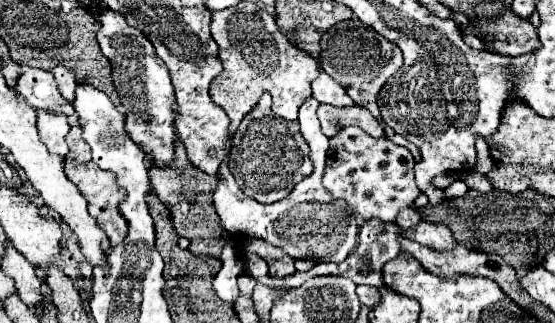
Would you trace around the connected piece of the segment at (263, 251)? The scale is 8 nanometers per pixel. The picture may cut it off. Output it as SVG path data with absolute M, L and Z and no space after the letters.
M252 238L244 250L246 252L256 252L258 256L262 256L268 262L272 278L286 278L286 276L296 272L294 260L288 254L284 254L284 250L278 250L276 246L268 244L260 238Z

